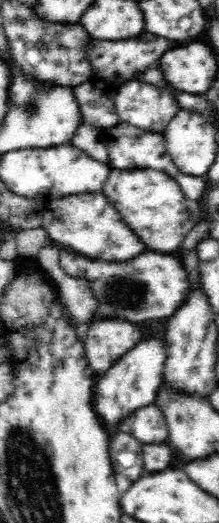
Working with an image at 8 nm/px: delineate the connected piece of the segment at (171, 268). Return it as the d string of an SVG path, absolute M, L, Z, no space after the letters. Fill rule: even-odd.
M58 247L64 272L72 278L86 279L94 299L98 301L93 320L120 319L138 324L152 318L168 318L188 294L188 275L176 253L144 252L130 260L108 262Z

